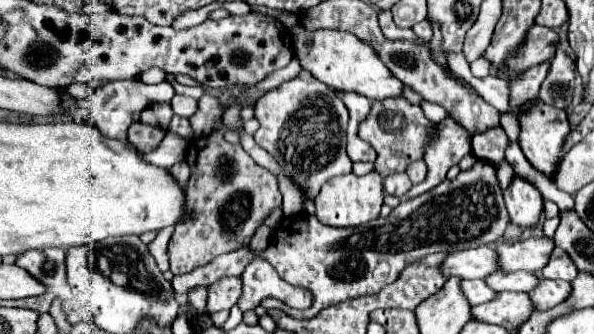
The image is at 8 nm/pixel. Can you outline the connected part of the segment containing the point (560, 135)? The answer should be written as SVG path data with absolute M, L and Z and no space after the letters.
M535 101L523 115L519 115L519 123L521 123L519 145L521 145L521 151L525 153L527 161L537 171L541 171L545 177L553 179L555 173L557 173L557 167L559 167L559 155L561 155L563 141L565 141L565 137L571 131L571 127L567 123L567 113L561 111L561 109L547 107L541 101Z

